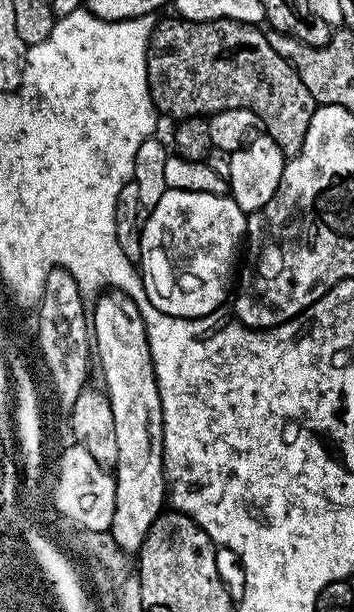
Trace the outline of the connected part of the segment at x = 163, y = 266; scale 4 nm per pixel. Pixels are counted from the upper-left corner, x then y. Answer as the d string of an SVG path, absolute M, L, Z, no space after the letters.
M167 188L157 207L146 214L141 225L141 259L137 265L141 270L149 303L157 307L157 311L174 317L207 317L216 312L226 297L228 300L237 273L235 256L238 253L240 256L247 235L247 218L248 214L237 207L230 195L209 195L201 191Z

